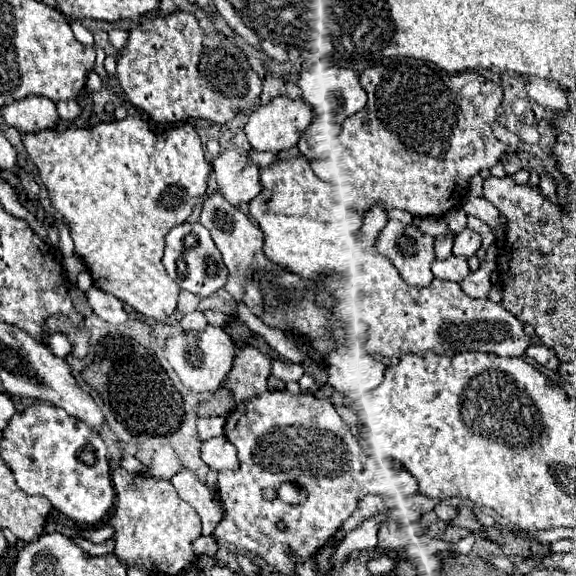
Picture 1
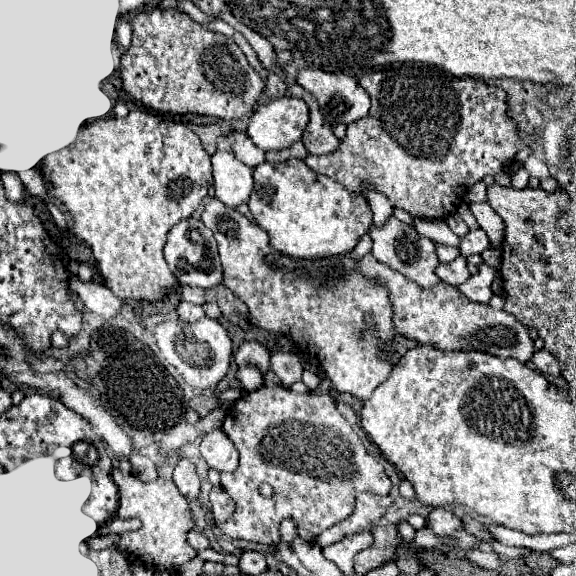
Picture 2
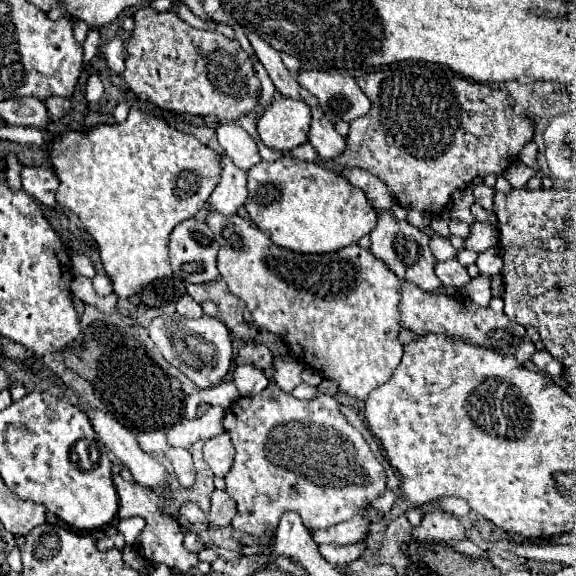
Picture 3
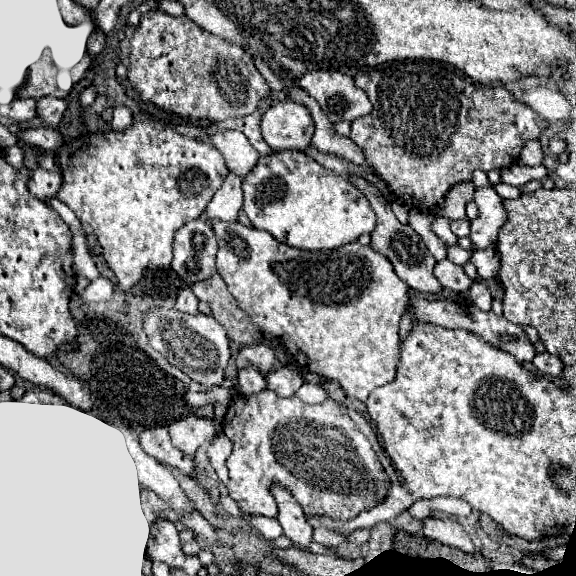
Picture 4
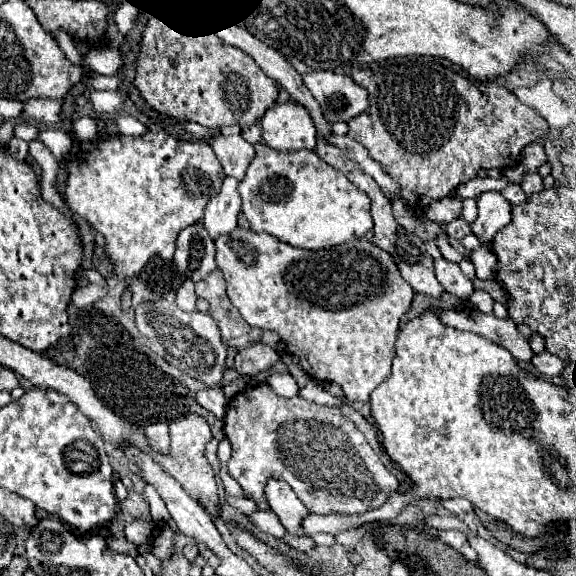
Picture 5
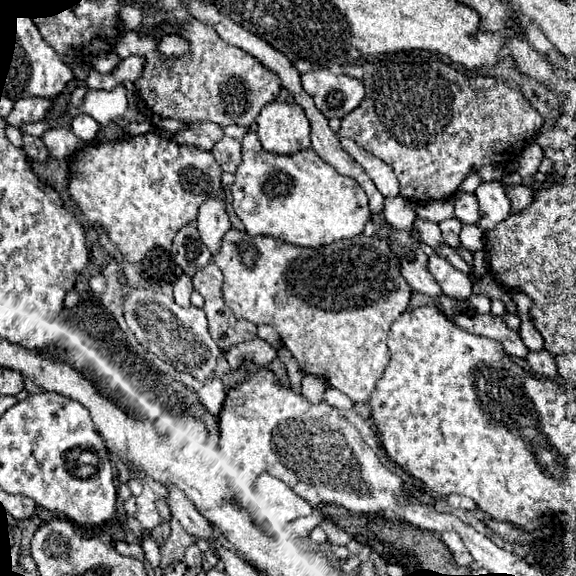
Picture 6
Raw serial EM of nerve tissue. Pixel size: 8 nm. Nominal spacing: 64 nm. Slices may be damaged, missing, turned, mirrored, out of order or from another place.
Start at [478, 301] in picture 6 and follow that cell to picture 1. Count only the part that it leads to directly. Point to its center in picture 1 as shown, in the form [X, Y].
[478, 283]

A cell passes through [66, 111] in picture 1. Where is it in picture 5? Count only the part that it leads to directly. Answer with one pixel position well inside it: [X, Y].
[46, 111]

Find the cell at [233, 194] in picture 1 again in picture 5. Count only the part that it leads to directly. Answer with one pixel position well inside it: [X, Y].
[220, 215]

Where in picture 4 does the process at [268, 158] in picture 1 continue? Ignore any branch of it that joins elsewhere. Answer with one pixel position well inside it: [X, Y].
[240, 157]

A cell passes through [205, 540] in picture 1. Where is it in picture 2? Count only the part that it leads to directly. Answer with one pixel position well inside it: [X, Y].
[199, 542]

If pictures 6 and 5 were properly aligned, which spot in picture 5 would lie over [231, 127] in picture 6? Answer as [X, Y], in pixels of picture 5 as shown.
[235, 130]

